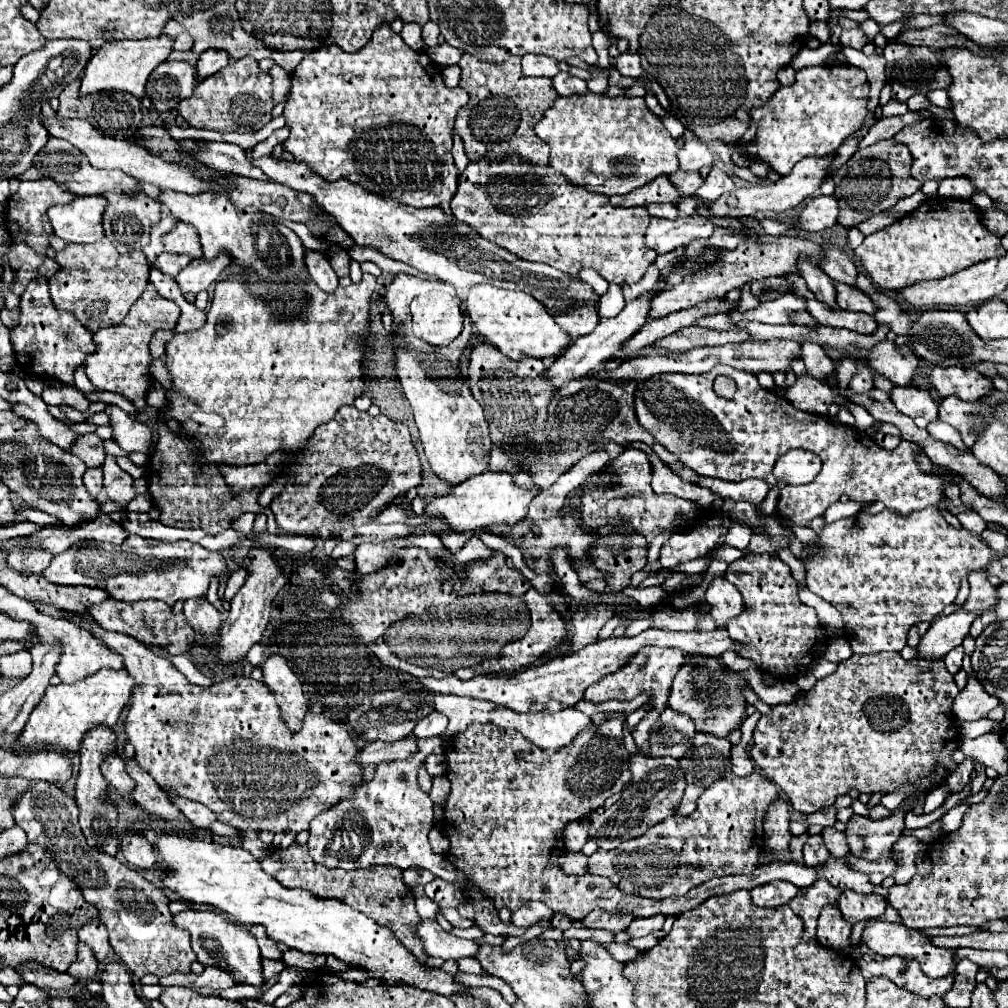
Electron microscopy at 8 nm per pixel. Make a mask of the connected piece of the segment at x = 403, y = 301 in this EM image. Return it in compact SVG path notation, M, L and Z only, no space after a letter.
M397 275L393 279L393 283L387 287L387 297L385 297L393 317L401 317L409 313L409 303L423 291L423 285L431 285L431 283L409 275Z

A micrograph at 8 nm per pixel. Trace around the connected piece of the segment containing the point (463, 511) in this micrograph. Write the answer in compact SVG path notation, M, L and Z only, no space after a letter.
M483 473L483 475L475 475L469 481L463 481L451 487L451 495L431 501L425 507L425 513L441 513L459 531L473 529L473 527L485 527L485 525L497 525L497 523L515 525L525 519L527 507L537 493L539 489L523 489L515 485L509 473Z

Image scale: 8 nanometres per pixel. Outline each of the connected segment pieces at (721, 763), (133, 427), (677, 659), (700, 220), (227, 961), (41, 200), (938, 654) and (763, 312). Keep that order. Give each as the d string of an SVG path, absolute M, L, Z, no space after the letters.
M697 733L691 745L691 753L679 759L679 767L685 771L685 793L679 801L677 813L691 815L695 811L697 799L701 793L715 783L717 777L725 777L731 773L731 743L729 739L711 737L707 733Z
M109 405L107 415L111 417L111 427L115 431L115 443L119 443L121 449L125 449L129 453L139 451L139 453L151 455L153 431L149 425L133 419L117 405Z
M656 646L643 647L635 657L623 665L623 669L603 677L601 681L597 681L595 685L591 685L587 691L585 691L585 699L587 701L593 701L593 703L601 703L601 701L607 701L607 699L633 699L637 697L639 693L643 691L649 691L653 693L653 699L649 701L653 705L653 709L645 715L645 719L637 725L637 729L633 731L633 739L635 743L639 745L639 749L647 749L649 747L649 737L651 737L651 731L659 725L659 715L663 713L665 705L667 705L667 693L669 693L669 687L679 671L681 665L685 665L685 653L681 653L681 649L677 648L663 648Z
M699 215L679 217L675 221L653 217L647 229L647 245L657 253L671 253L673 249L691 243L693 239L711 237L715 225Z
M193 909L173 915L173 921L177 927L183 927L191 933L191 945L199 963L203 963L205 967L219 967L223 971L233 973L235 983L247 983L259 989L265 985L259 945L251 935L249 927L235 925L233 921L215 911L193 911Z
M37 179L37 181L23 181L19 185L19 191L7 201L7 215L5 215L5 225L9 229L9 237L11 243L27 243L31 245L37 253L45 255L47 247L49 247L49 237L53 235L49 217L47 217L47 209L51 205L59 205L59 203L69 203L73 201L75 195L65 191L63 185L55 183L53 179Z
M957 609L949 615L943 615L933 621L931 629L923 635L917 651L921 657L933 657L941 659L947 655L953 647L961 645L963 639L969 635L969 629L975 619L979 619L983 611L965 611Z
M785 293L773 301L765 301L755 309L749 309L745 313L733 309L729 313L731 325L737 325L741 321L759 321L759 323L769 323L769 325L783 325L789 323L789 315L805 311L805 301L801 297L795 297L791 293Z

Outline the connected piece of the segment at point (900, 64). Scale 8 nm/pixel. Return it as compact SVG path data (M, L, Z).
M887 43L883 49L887 59L887 83L891 85L891 99L907 101L911 95L929 93L933 89L947 89L951 85L951 77L947 77L947 69L943 69L943 55L929 47L911 47L905 43Z

